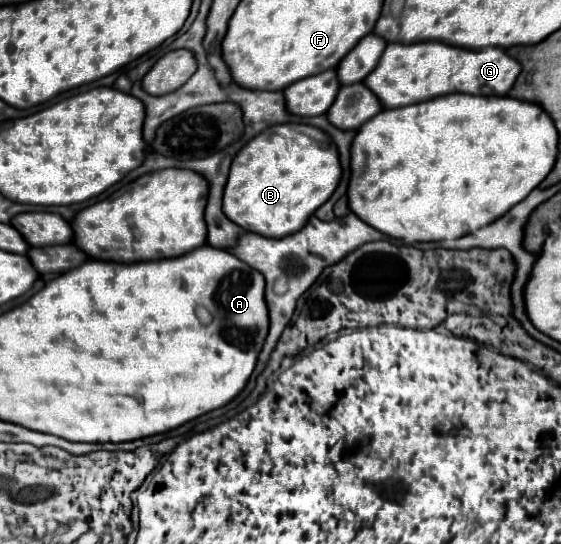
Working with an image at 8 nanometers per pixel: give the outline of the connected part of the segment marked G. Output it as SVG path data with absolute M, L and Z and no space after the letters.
M439 41L423 43L389 43L377 63L377 67L363 79L365 87L381 99L385 109L405 107L431 97L447 95L451 91L465 91L471 95L507 95L513 87L521 65L511 59L501 47L489 49L461 49Z

